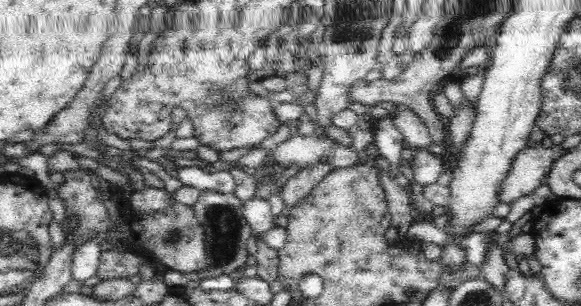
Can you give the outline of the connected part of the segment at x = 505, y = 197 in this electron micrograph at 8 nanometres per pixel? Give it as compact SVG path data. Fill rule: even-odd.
M540 144L536 148L522 149L513 160L512 168L503 181L501 181L498 198L501 202L510 204L522 196L532 194L535 188L540 186L542 176L550 172L552 162L564 154L558 146L542 148Z

